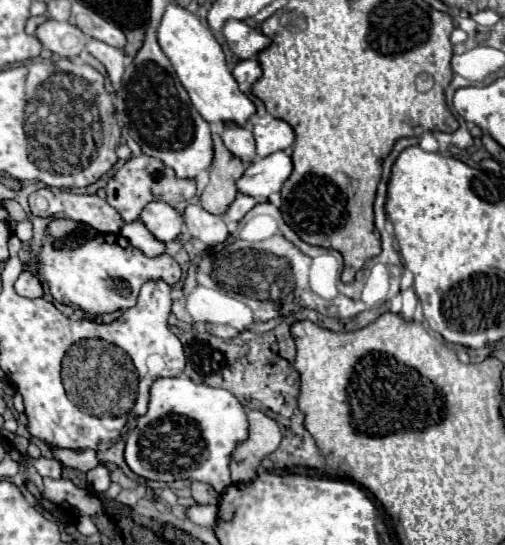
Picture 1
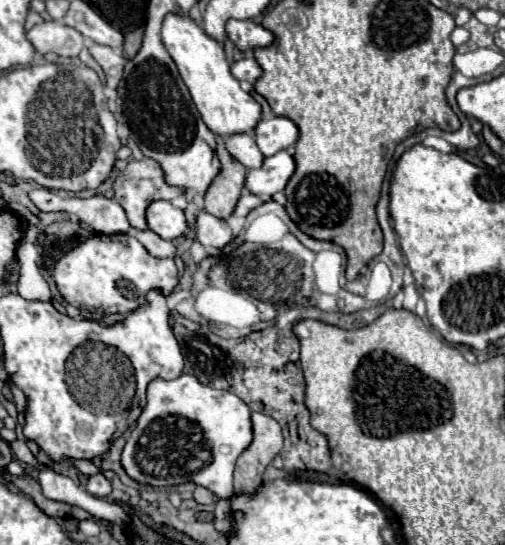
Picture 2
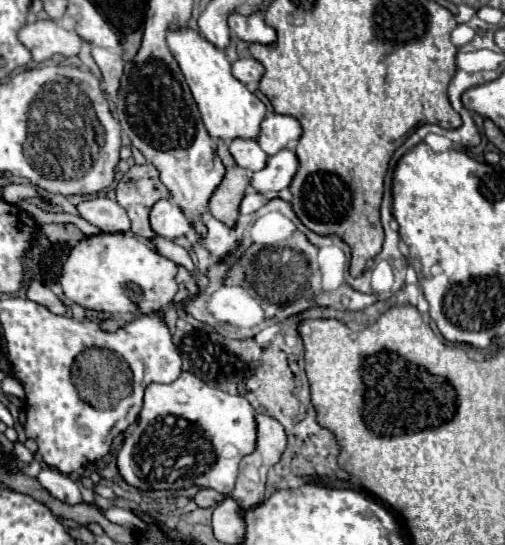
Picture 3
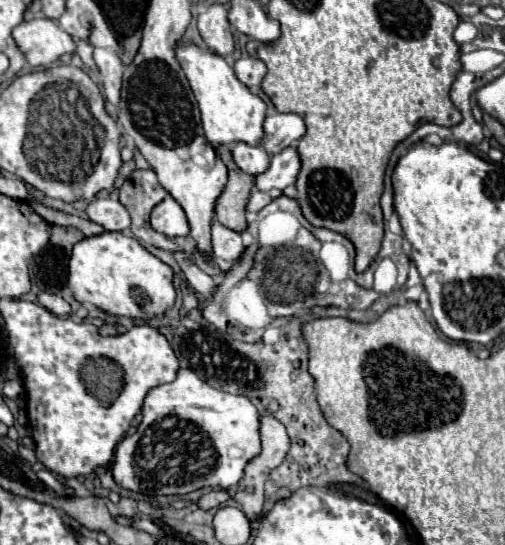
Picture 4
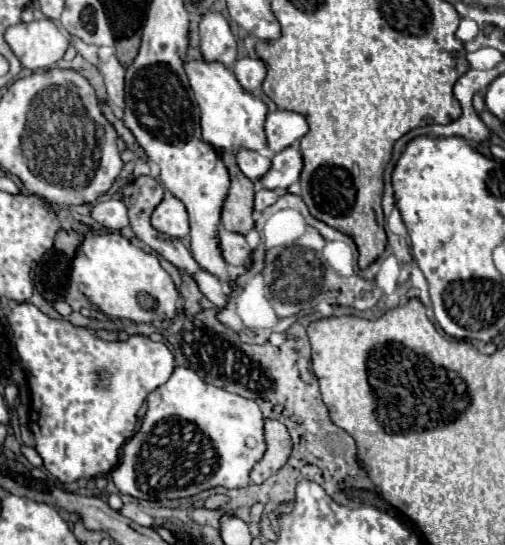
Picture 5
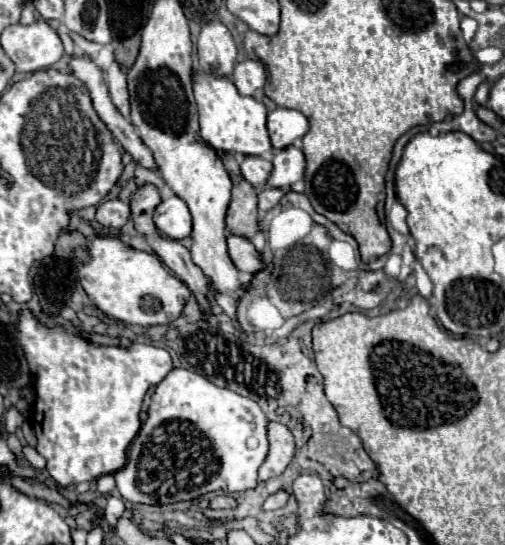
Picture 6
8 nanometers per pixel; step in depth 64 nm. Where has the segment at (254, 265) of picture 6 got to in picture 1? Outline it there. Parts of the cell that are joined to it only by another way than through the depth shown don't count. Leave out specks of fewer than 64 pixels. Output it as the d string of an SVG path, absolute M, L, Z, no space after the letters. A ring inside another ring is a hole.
M192 204L186 208L184 224L186 224L186 230L208 248L212 248L214 244L222 244L230 236L222 216L214 216L198 204Z

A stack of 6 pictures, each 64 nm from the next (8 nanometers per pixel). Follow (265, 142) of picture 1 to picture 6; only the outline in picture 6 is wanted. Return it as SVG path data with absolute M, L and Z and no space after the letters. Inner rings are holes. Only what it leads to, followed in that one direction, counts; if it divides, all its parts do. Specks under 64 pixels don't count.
M276 108L268 114L268 134L274 150L290 146L296 138L308 132L308 120L302 112L290 108Z

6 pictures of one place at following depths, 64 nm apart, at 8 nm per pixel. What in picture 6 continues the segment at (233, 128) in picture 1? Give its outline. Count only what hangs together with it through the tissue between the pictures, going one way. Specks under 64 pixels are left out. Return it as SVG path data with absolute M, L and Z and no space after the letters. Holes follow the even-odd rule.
M246 156L240 162L242 168L242 176L244 180L248 180L254 188L266 188L266 182L272 174L272 162L260 156Z

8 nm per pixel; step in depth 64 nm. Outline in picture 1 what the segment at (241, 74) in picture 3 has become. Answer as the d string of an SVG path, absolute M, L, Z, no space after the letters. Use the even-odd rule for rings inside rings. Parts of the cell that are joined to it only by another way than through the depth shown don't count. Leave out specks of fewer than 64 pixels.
M248 58L248 60L240 60L234 70L232 70L234 78L242 84L242 82L248 82L248 84L254 84L260 76L262 76L262 68L258 64L256 58Z

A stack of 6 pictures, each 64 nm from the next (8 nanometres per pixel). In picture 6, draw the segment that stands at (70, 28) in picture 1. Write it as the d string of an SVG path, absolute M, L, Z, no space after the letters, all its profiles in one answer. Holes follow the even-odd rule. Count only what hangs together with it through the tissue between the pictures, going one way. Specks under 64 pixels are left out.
M44 20L30 26L14 24L2 32L2 48L18 72L36 72L64 56L62 40Z

